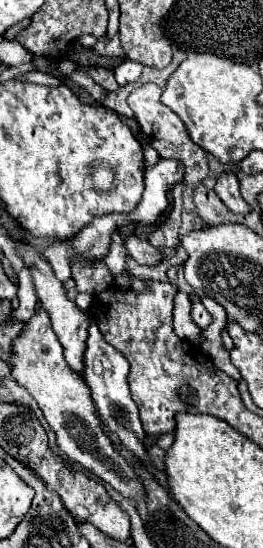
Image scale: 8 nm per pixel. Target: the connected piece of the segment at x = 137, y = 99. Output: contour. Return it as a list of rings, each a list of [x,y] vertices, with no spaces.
[[[147,83],[141,85],[139,89],[135,89],[129,99],[127,99],[129,107],[135,113],[135,119],[141,125],[143,135],[149,139],[149,145],[159,153],[161,159],[175,159],[179,163],[183,163],[185,167],[185,175],[183,175],[183,185],[187,187],[197,187],[209,173],[209,161],[207,161],[207,153],[191,141],[189,131],[185,127],[185,123],[179,119],[179,115],[175,115],[167,105],[161,103],[161,89],[155,83]]]

